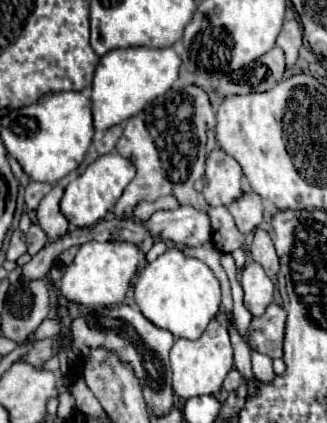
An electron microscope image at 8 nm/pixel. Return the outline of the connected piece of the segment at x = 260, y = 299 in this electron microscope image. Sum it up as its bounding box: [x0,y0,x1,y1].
[241,263,275,317]

